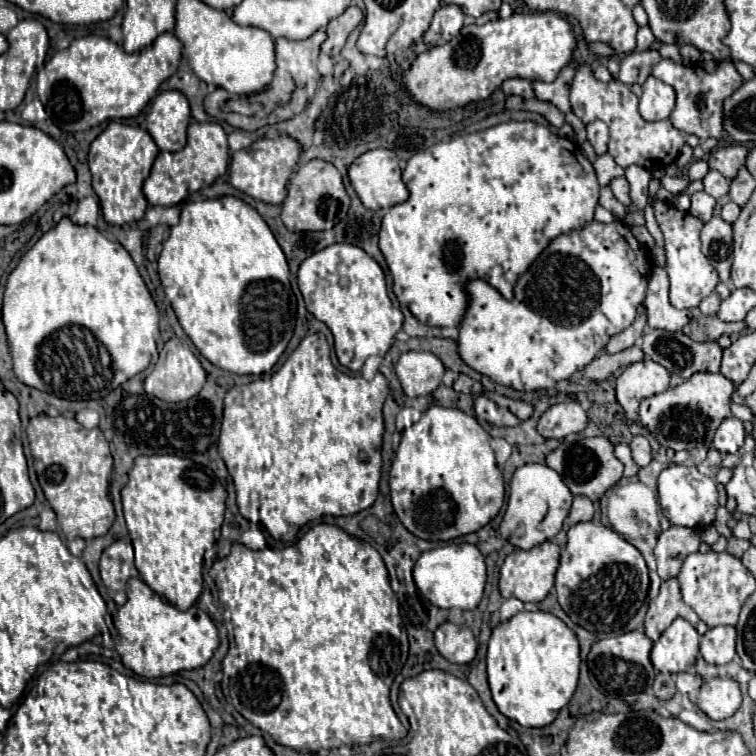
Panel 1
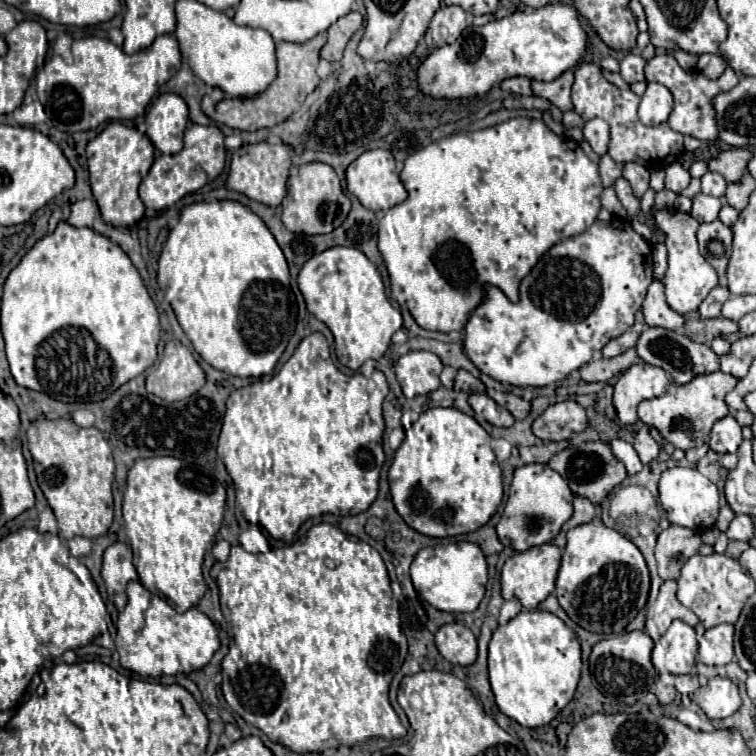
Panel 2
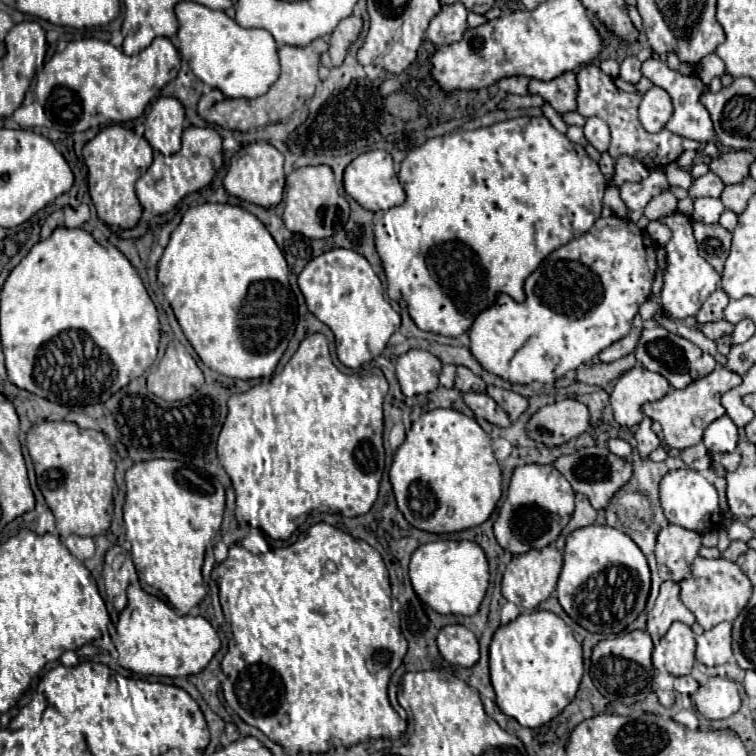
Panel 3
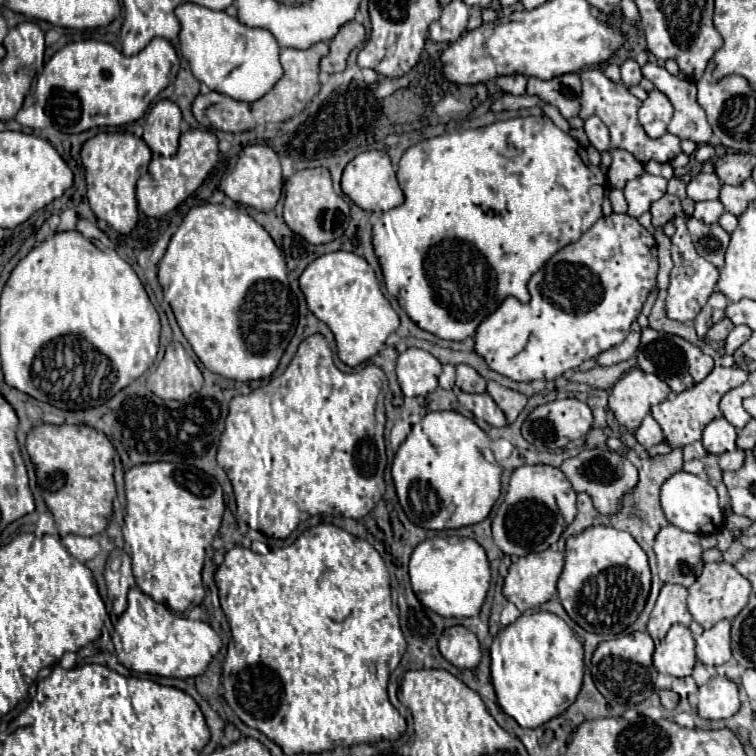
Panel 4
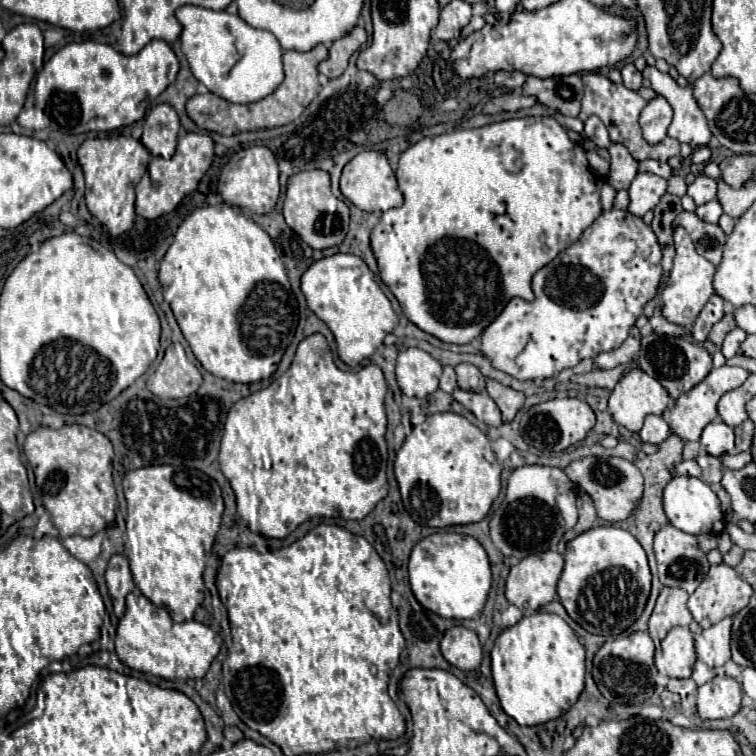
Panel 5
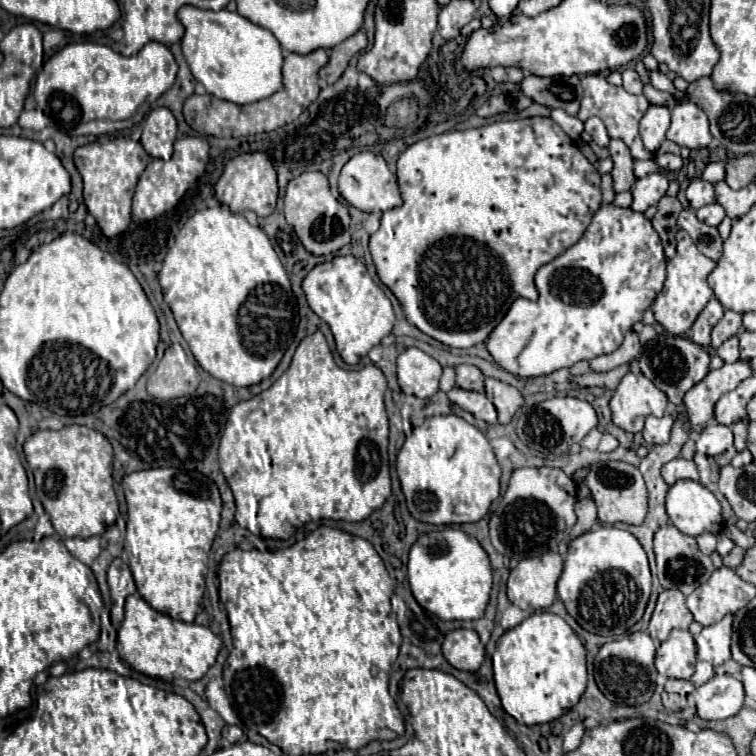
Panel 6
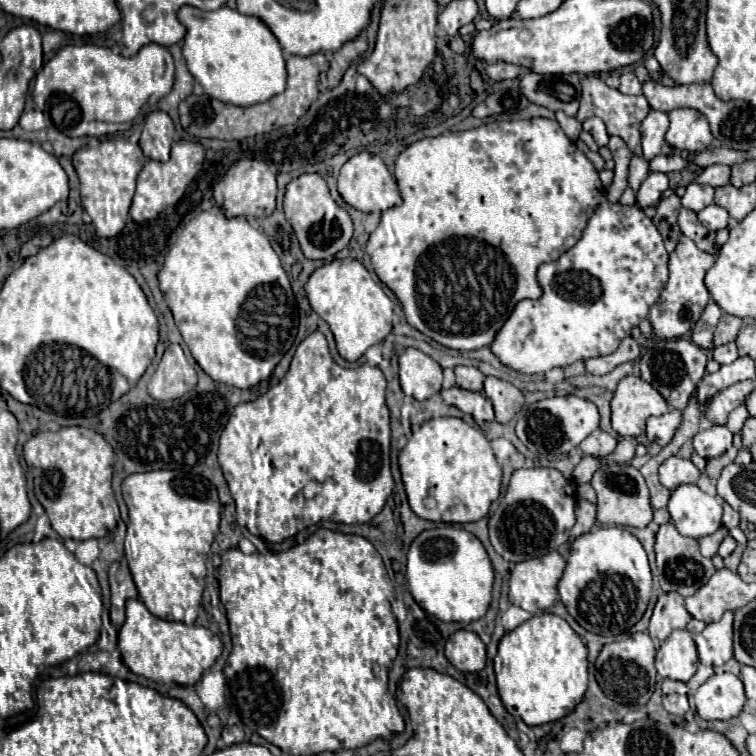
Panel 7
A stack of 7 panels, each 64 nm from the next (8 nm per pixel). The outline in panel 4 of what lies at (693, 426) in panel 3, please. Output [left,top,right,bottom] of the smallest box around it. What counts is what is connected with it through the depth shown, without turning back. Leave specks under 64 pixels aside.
[650,366,748,448]

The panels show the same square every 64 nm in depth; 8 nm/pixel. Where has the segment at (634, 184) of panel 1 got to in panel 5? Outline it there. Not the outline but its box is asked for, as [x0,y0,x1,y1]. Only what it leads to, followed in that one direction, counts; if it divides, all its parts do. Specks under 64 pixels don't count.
[607,144,638,191]

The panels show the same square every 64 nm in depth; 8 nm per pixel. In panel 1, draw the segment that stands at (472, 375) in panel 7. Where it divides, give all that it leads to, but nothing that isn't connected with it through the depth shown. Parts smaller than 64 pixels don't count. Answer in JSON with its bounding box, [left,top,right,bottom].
[454,374,482,396]

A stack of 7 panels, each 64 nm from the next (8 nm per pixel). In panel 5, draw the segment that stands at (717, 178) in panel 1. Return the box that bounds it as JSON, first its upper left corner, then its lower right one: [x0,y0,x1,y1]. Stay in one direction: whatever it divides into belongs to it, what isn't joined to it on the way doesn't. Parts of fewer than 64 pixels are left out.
[688,174,718,204]

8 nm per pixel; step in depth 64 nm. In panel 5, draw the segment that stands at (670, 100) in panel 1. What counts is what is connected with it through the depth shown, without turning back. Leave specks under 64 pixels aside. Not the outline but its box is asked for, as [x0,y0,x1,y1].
[640,96,672,144]

